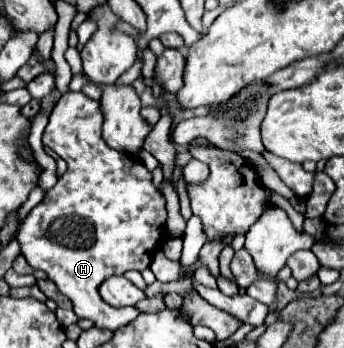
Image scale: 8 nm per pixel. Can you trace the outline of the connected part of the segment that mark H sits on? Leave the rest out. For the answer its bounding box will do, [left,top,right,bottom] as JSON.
[16,92,166,330]

